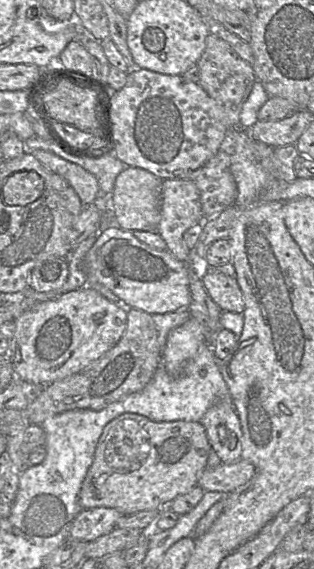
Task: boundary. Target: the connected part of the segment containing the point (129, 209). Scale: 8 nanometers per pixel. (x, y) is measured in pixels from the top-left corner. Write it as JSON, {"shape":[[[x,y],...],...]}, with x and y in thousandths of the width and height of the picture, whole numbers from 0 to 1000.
{"shape":[[[404,293],[376,308],[350,344],[376,399],[404,406],[500,404],[513,385],[516,320],[519,315],[439,293]]]}

